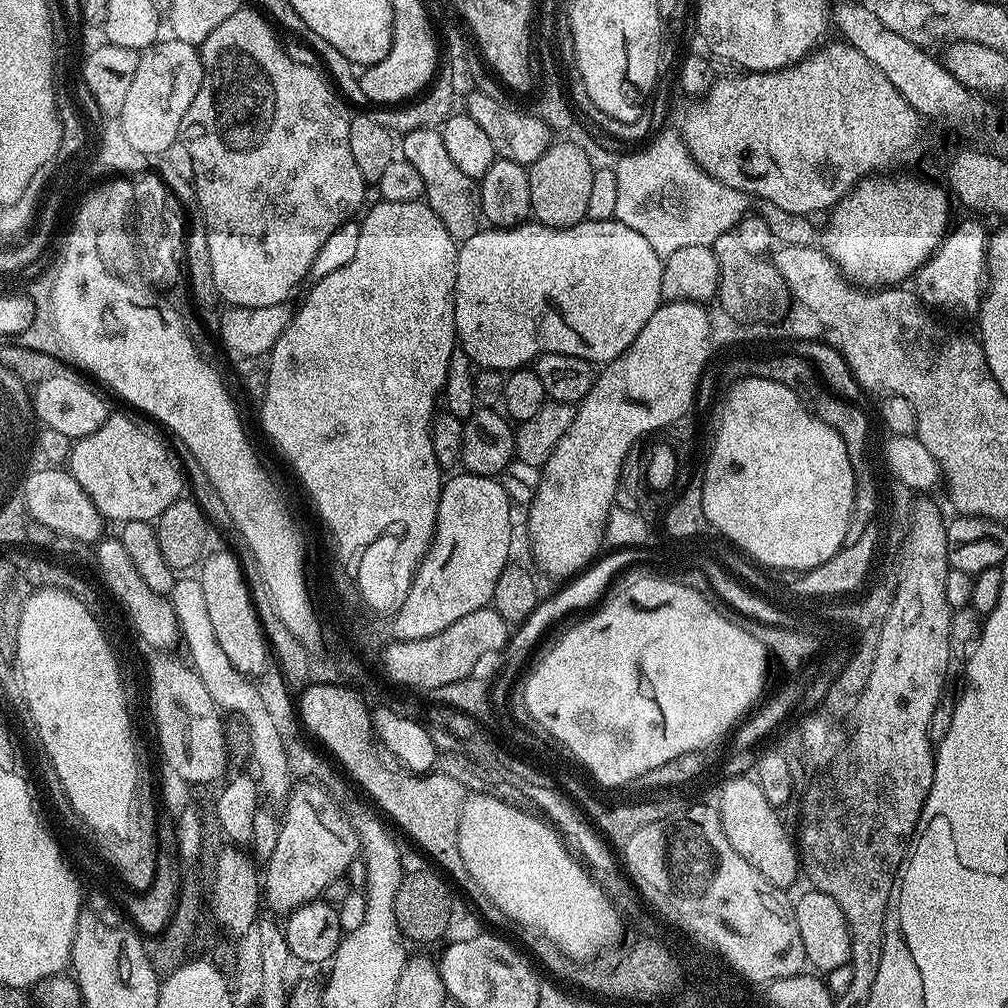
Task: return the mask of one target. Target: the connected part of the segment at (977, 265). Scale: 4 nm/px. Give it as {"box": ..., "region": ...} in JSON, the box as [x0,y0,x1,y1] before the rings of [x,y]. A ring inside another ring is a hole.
{"box":[914,223,988,311],"region":[[[976,223],[953,227],[935,253],[914,275],[914,290],[922,304],[937,310],[977,311],[987,281],[988,232]],[[916,282],[916,284],[915,284]]]}

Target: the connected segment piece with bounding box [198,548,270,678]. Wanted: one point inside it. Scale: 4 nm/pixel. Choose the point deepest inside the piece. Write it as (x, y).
(227, 596)

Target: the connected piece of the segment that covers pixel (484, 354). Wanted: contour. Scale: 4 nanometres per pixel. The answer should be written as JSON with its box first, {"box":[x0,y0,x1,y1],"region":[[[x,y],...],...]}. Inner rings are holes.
{"box":[454,218,664,374],"region":[[[585,218],[582,223],[569,228],[547,228],[539,222],[525,222],[517,224],[515,228],[485,227],[474,238],[466,238],[456,253],[456,293],[454,294],[454,322],[456,323],[456,339],[460,349],[468,355],[477,369],[493,368],[496,372],[507,374],[513,370],[523,369],[531,365],[539,356],[550,354],[566,354],[574,358],[591,360],[593,365],[603,366],[609,360],[618,358],[642,334],[642,326],[650,322],[650,314],[658,310],[662,303],[662,272],[664,260],[638,234],[638,230],[630,230],[621,220],[592,220]]]}

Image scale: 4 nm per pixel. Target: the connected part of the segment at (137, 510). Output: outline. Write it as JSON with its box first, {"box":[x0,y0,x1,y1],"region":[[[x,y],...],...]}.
{"box":[66,415,186,522],"region":[[[109,415],[107,422],[98,426],[94,434],[83,436],[81,440],[71,445],[71,452],[66,459],[67,471],[86,490],[90,502],[104,515],[105,521],[123,522],[125,520],[146,520],[155,522],[160,515],[168,509],[176,500],[181,499],[183,488],[186,488],[186,480],[180,470],[182,468],[172,461],[172,456],[151,436],[143,432],[128,416]]]}

